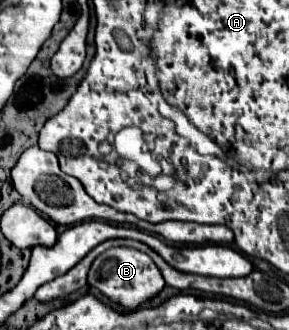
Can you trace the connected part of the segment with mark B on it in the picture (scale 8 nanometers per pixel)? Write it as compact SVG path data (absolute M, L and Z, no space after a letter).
M114 247L94 259L88 271L88 285L96 287L110 301L118 303L122 311L130 313L142 307L144 303L148 303L150 299L154 299L164 289L166 283L164 283L162 273L158 271L154 261L146 253L130 249L130 247Z

